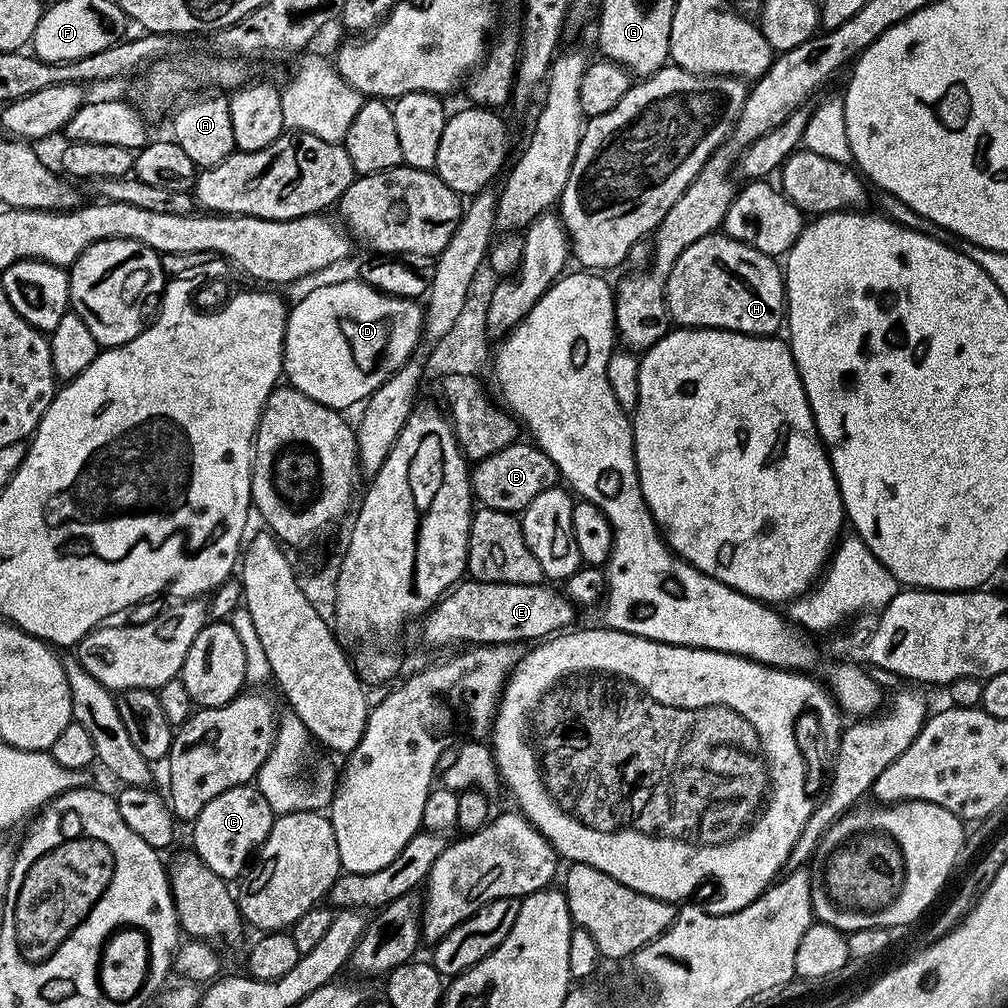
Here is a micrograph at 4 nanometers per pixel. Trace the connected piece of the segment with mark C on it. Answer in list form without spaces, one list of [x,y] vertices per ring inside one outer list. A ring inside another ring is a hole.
[[[252,784],[234,786],[234,790],[226,790],[226,794],[218,794],[214,802],[206,802],[202,814],[191,821],[192,844],[196,856],[214,870],[222,879],[235,881],[235,876],[245,875],[244,867],[248,859],[253,859],[254,853],[270,834],[274,819],[270,803]]]

